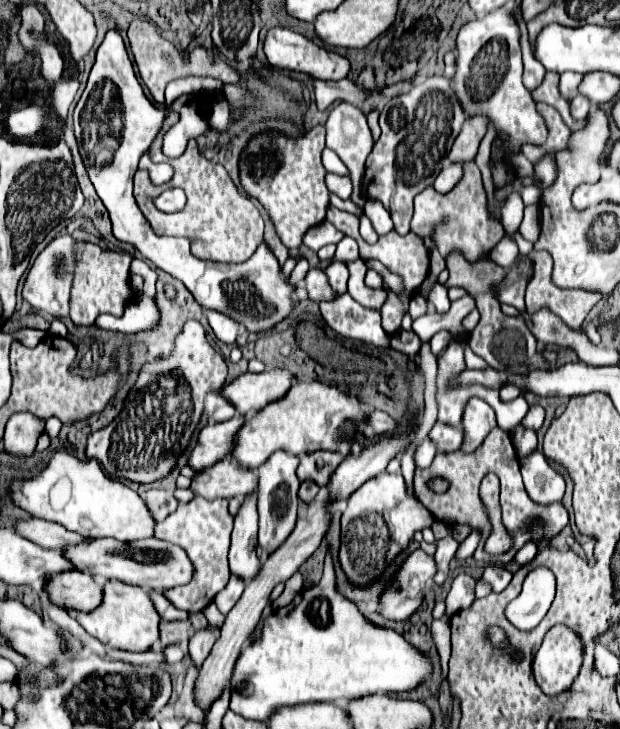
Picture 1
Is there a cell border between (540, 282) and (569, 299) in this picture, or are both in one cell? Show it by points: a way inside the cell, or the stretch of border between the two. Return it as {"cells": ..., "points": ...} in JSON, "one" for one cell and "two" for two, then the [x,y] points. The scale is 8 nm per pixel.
{"cells":"one","points":[[555,292]]}

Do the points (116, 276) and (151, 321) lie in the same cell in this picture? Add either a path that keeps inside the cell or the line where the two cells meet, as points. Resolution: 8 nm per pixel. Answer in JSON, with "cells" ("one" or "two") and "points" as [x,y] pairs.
{"cells":"two","points":[[95,325],[96,318],[98,316],[104,315],[105,313],[117,317],[123,316],[125,307],[129,305],[130,301],[137,295]]}

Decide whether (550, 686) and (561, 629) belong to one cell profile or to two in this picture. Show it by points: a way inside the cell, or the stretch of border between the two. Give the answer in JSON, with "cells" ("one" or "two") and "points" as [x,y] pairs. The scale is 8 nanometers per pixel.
{"cells":"one","points":[[557,650]]}

